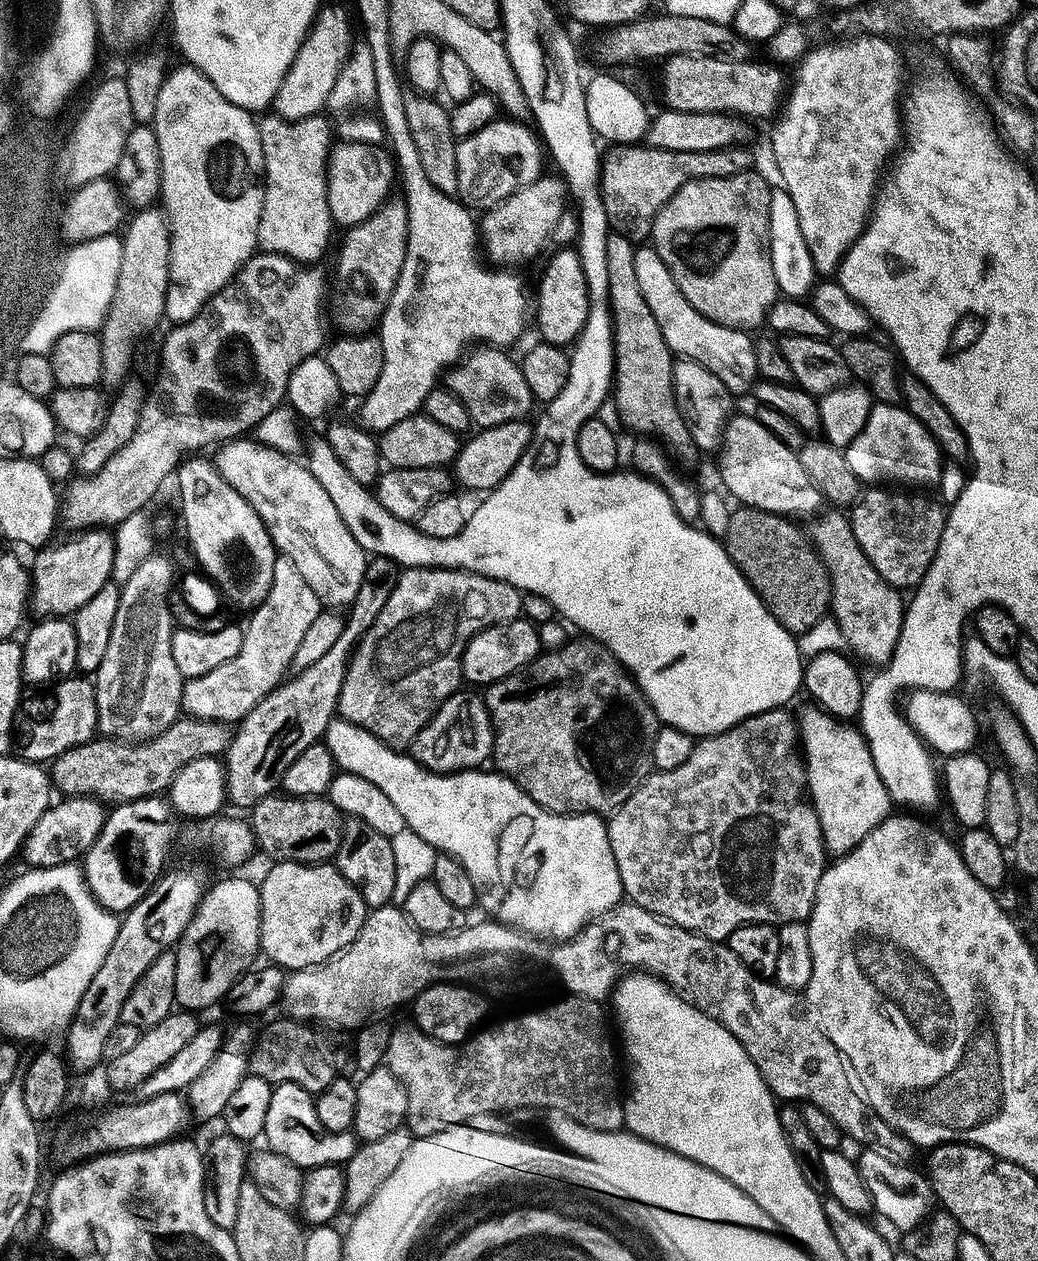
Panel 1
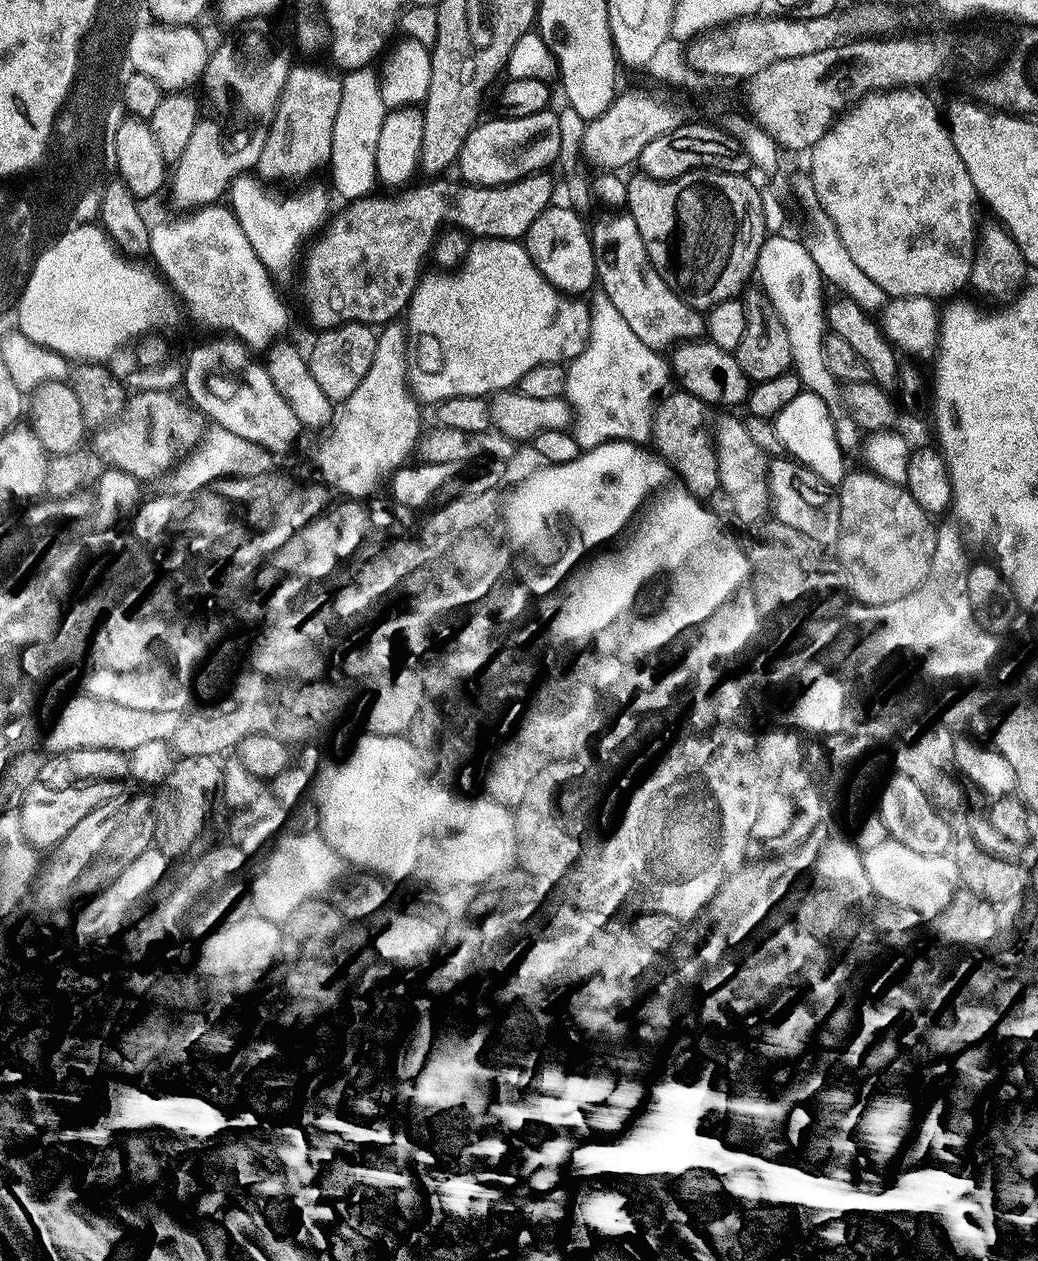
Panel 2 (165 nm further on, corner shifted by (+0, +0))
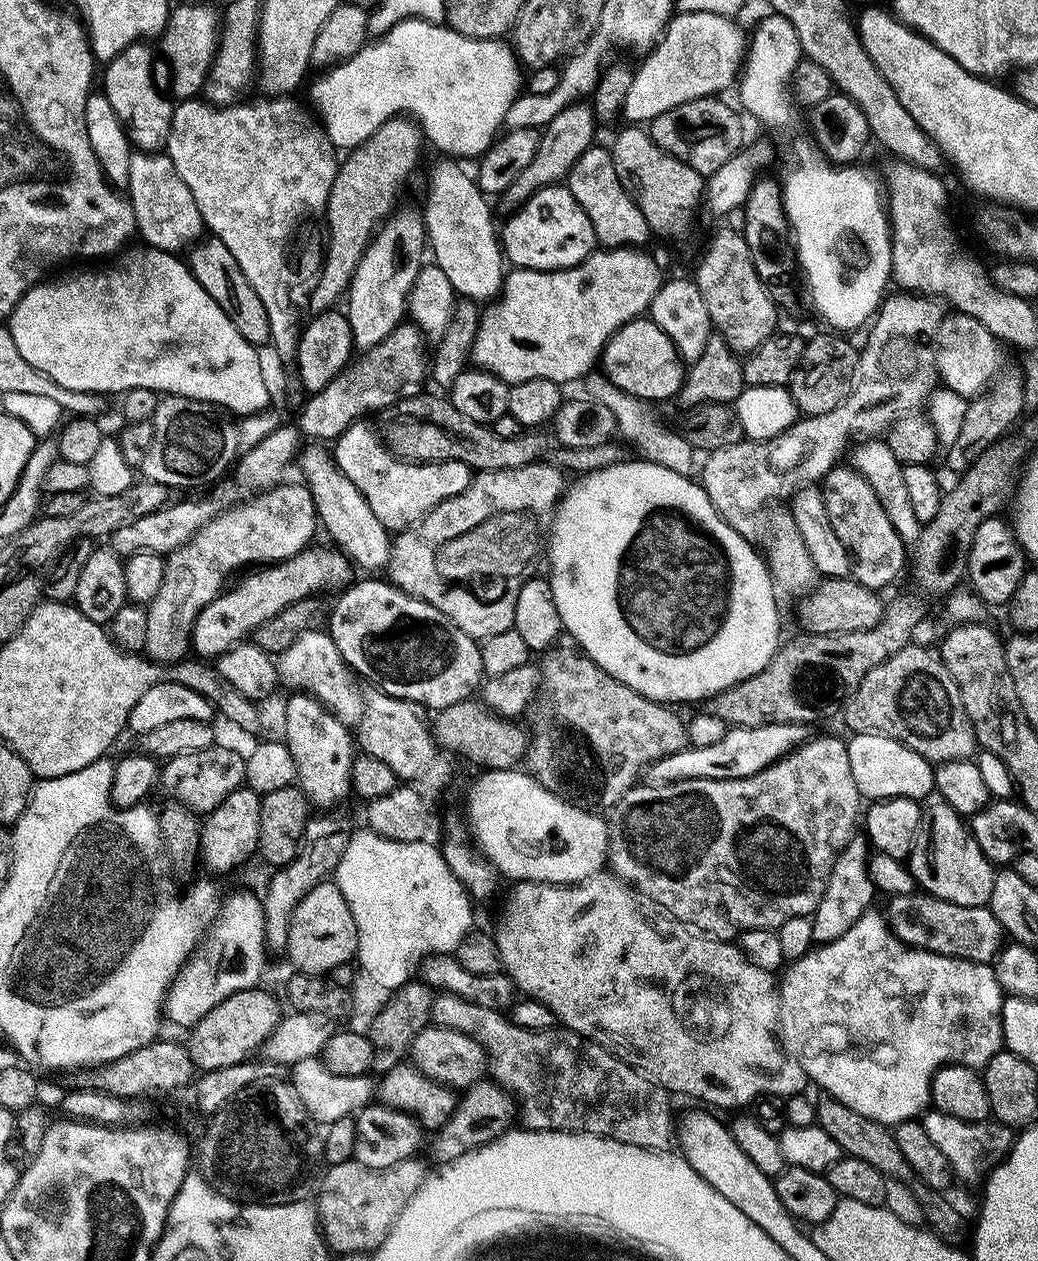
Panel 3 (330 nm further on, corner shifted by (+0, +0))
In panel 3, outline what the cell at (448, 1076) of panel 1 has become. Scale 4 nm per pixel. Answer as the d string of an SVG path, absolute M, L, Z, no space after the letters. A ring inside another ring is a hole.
M447 994L437 995L434 1002L433 1021L439 1027L449 1028L450 1030L458 1030L467 1036L473 1036L476 1041L483 1046L488 1055L488 1070L491 1079L500 1087L505 1088L512 1099L518 1105L518 1120L521 1125L529 1132L574 1132L585 1136L601 1136L607 1140L613 1140L619 1144L626 1146L638 1146L645 1148L648 1152L668 1152L671 1149L671 1144L675 1145L678 1140L678 1116L672 1113L673 1097L661 1084L651 1080L645 1076L639 1068L632 1067L627 1060L621 1058L615 1051L602 1047L600 1044L595 1044L592 1040L587 1040L584 1036L580 1036L576 1032L561 1030L559 1027L551 1028L544 1032L535 1032L532 1029L522 1029L514 1024L511 1019L503 1012L495 1012L494 1010L486 1010L486 1006L478 1006L474 1002L470 1002L466 998L458 998L457 996L449 996Z

